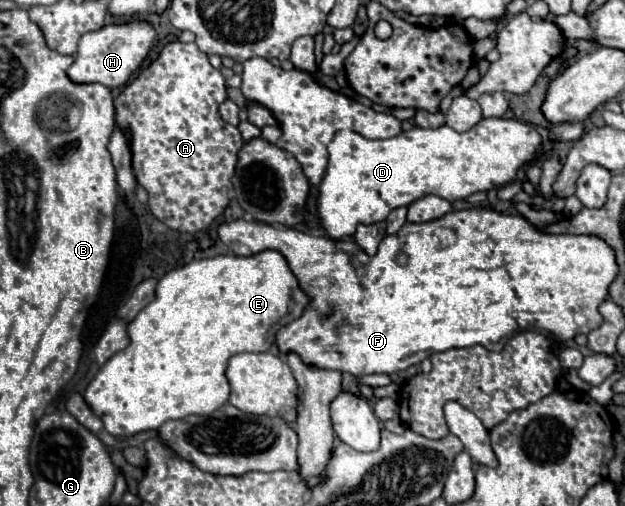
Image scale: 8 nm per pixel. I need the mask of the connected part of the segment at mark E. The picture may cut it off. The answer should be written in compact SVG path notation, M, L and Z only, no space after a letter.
M267 249L251 257L219 255L191 261L159 279L155 299L127 325L129 345L99 369L89 381L83 399L101 417L105 431L115 437L131 437L141 431L159 429L169 419L209 415L229 399L229 381L225 379L229 357L245 351L269 351L275 333L297 319L307 303L309 297L299 289L295 275L279 251Z

